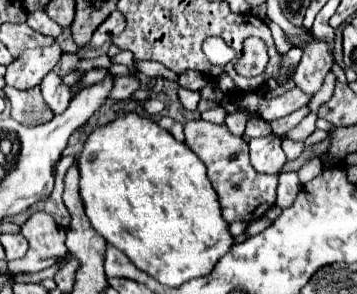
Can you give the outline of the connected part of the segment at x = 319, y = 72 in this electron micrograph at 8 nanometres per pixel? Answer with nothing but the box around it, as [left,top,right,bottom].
[294,36,334,94]

